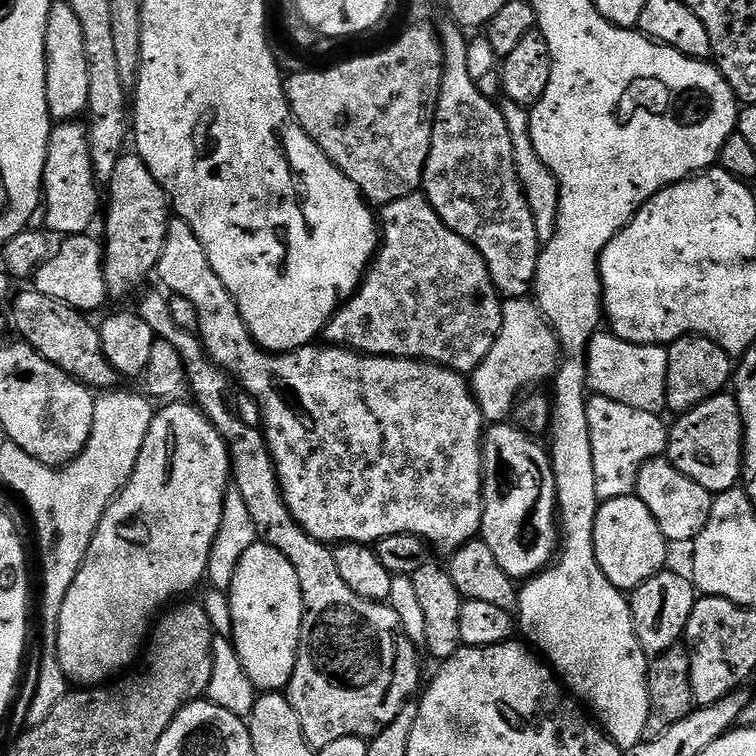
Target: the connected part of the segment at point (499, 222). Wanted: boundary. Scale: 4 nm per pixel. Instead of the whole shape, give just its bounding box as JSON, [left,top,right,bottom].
[423,22,542,298]

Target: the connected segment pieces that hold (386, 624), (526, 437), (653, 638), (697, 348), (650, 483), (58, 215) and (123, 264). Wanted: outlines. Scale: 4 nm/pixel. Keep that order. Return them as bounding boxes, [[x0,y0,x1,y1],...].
[[138,291,421,750],[480,422,558,582],[631,570,697,654],[666,336,734,414],[634,458,713,545],[42,122,102,238],[103,154,169,297]]

